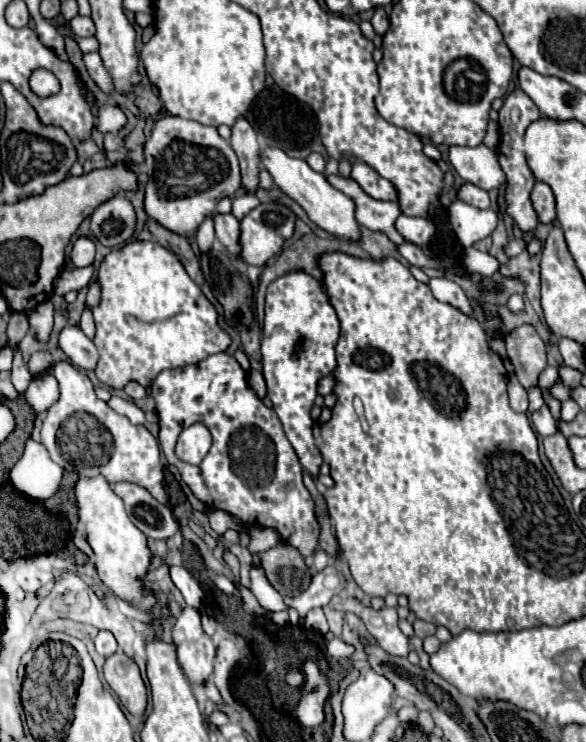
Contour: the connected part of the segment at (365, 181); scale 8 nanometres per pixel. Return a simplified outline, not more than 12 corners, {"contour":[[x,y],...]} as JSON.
{"contour":[[354,161],[350,179],[378,201],[398,201],[388,179]]}

